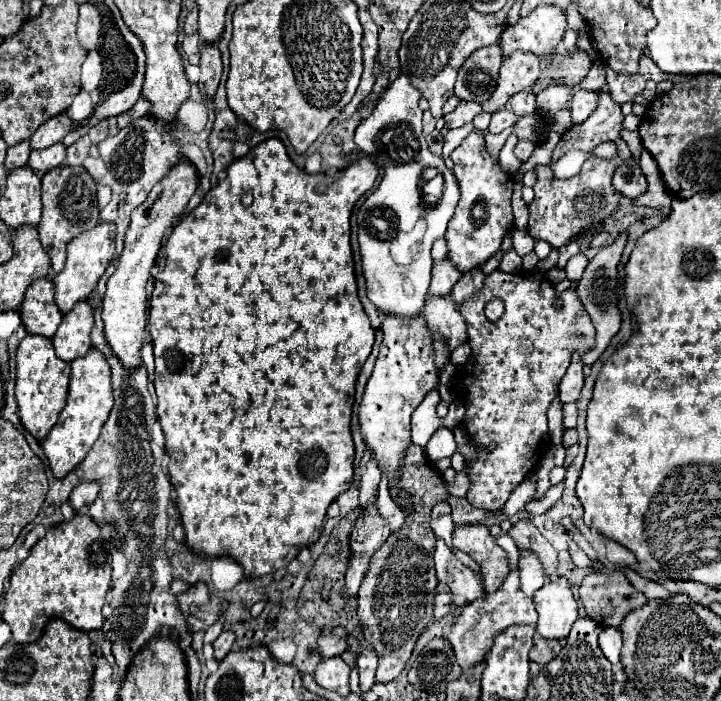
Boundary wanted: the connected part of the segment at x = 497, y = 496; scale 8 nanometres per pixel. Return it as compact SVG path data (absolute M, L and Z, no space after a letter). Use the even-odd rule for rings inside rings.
M500 269L486 275L484 289L474 299L468 299L460 313L468 325L468 343L472 347L472 359L466 365L458 367L458 377L452 383L454 395L466 407L466 415L462 427L466 429L468 441L478 447L480 457L472 461L468 467L472 487L466 499L480 509L500 509L508 501L514 487L534 473L538 461L550 449L550 435L548 435L548 407L556 397L556 379L562 379L566 369L572 363L574 351L590 351L594 347L594 327L590 317L584 313L582 303L574 291L564 291L560 295L562 305L556 309L556 291L554 285L548 281L548 289L542 285L544 275L530 271L528 279L522 275L508 275ZM492 299L504 301L504 315L498 321L488 321L484 313L484 305Z

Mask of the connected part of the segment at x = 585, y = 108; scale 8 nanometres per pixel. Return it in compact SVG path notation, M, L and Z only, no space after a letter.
M576 91L572 101L570 101L570 113L572 113L572 123L582 123L588 119L588 115L596 109L598 97L596 91Z

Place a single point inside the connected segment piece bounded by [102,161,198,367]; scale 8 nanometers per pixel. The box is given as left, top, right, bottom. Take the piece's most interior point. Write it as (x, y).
(124, 307)

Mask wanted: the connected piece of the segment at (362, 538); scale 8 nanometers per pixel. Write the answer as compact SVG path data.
M368 505L366 515L356 523L356 529L352 531L352 549L354 557L350 559L350 567L346 571L346 597L356 599L360 581L364 573L368 571L368 563L372 553L386 541L390 535L390 529L386 527L384 519L378 513L376 505Z

